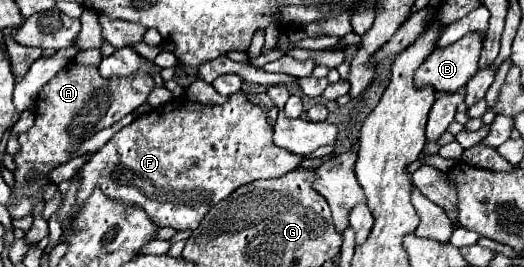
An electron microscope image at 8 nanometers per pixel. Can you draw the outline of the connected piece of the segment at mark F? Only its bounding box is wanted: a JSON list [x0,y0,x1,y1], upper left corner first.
[62,93,304,231]

